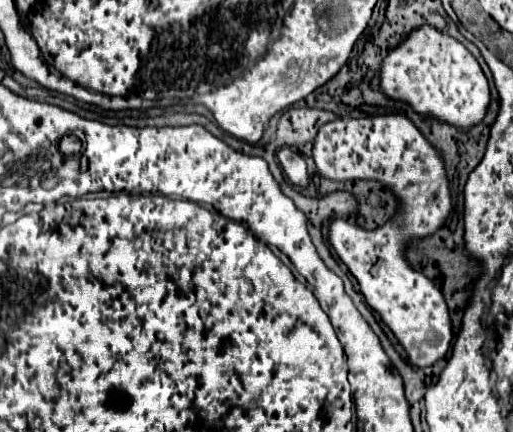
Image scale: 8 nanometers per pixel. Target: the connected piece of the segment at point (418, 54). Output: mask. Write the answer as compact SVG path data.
M423 25L415 29L399 47L389 51L389 55L385 57L381 65L381 89L391 99L407 101L421 115L433 115L441 121L453 123L463 129L469 129L471 125L479 123L489 105L489 85L475 57L457 39L445 33L439 33L431 25Z

